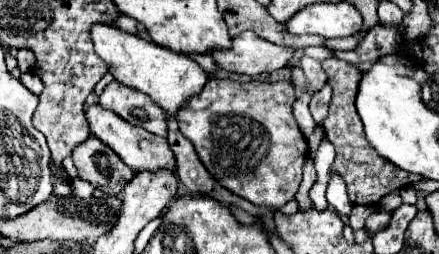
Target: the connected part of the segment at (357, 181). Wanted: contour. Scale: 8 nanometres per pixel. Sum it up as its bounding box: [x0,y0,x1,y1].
[322,59,422,205]

